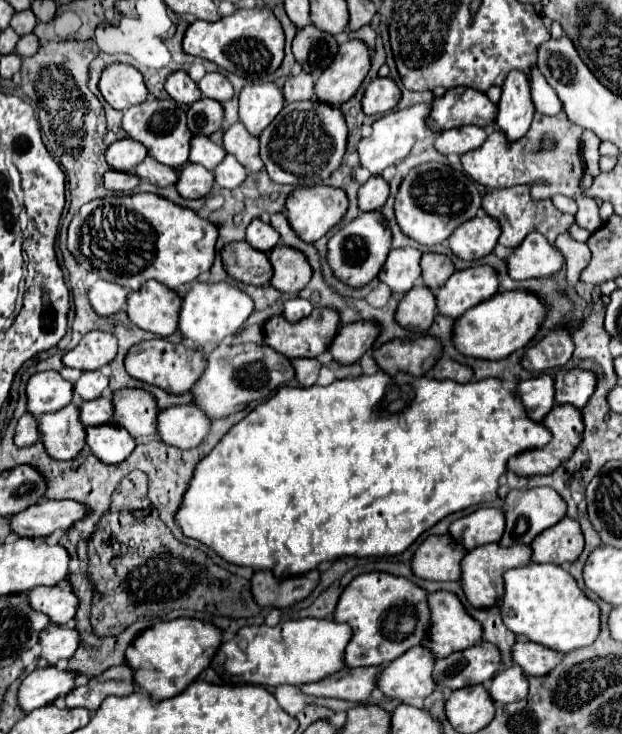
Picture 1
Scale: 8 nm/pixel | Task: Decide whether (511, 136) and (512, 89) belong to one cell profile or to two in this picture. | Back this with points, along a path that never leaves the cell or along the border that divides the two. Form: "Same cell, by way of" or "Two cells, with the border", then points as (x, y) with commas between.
Same cell, by way of (508, 120), (518, 111)

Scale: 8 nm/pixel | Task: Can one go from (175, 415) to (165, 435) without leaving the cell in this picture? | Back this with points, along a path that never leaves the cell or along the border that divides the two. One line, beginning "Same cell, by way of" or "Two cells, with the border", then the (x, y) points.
Same cell, by way of (171, 425)

